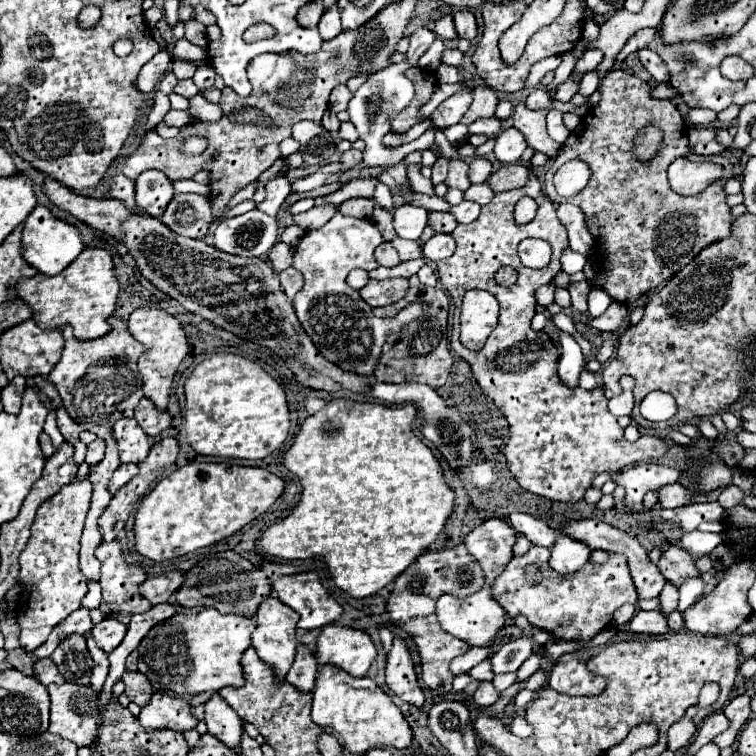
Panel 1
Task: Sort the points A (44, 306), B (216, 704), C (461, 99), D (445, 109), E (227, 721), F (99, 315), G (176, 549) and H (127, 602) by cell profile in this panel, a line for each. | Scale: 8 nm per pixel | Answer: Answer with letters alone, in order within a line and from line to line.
A F
B E
C D
G
H

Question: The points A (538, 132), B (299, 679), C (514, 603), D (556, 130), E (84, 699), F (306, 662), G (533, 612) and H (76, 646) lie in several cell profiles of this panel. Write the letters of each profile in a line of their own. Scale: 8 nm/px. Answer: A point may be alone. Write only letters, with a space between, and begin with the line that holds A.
A
B F
C G
D
E
H

